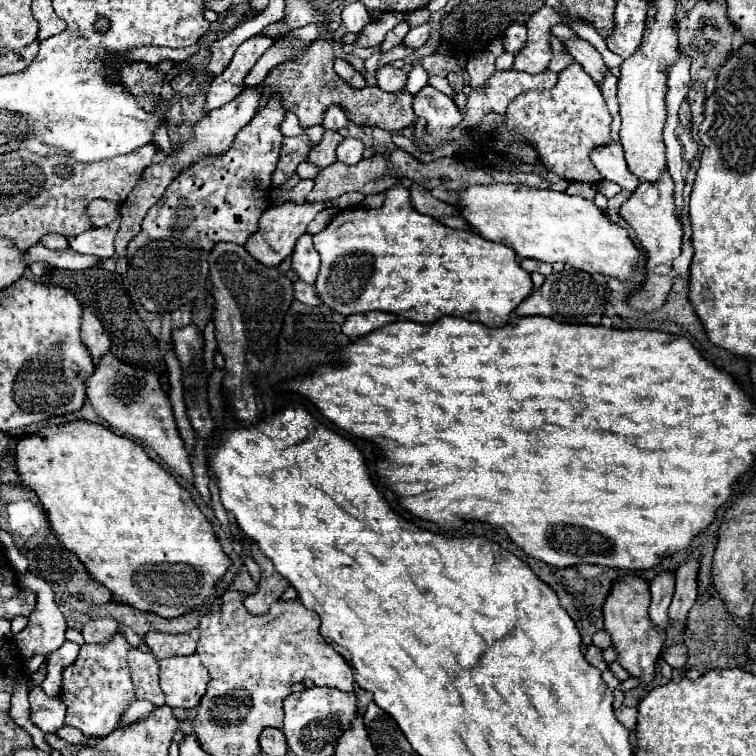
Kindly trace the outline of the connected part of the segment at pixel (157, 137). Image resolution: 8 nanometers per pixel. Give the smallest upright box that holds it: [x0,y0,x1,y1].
[153,123,173,156]

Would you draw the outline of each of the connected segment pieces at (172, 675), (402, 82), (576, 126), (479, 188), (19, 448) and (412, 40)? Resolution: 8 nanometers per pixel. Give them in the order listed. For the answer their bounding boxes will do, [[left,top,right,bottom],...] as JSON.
[[160,654,210,708],[376,64,406,92],[508,62,612,184],[458,184,640,280],[14,420,230,618],[404,22,430,48]]

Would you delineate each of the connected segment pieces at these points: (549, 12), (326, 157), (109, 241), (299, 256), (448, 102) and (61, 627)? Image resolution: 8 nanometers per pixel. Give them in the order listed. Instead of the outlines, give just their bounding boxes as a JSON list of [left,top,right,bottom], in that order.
[[512,6,564,74],[308,130,342,168],[68,220,118,258],[292,234,320,284],[412,84,462,138],[14,572,66,658]]

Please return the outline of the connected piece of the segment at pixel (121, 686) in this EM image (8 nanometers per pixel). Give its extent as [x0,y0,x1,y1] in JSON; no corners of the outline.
[60,632,136,738]

